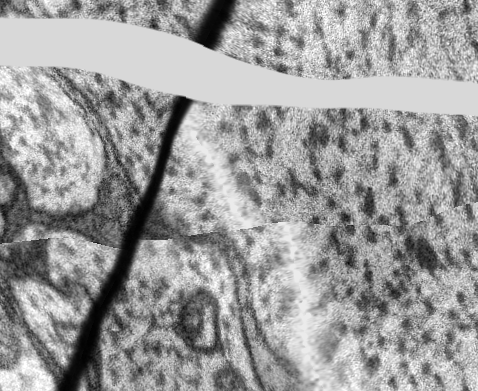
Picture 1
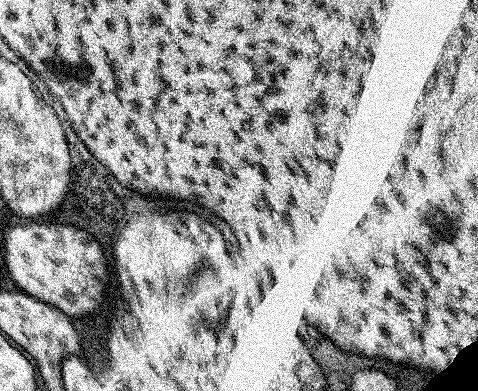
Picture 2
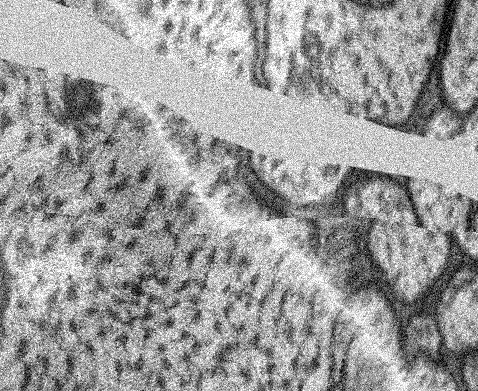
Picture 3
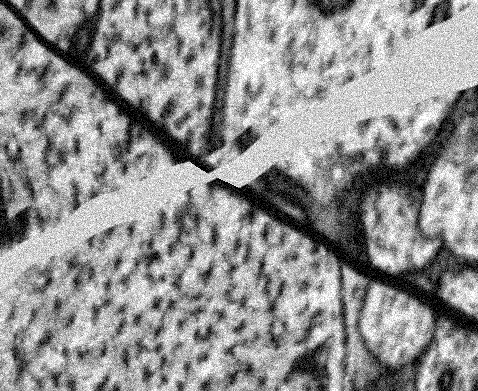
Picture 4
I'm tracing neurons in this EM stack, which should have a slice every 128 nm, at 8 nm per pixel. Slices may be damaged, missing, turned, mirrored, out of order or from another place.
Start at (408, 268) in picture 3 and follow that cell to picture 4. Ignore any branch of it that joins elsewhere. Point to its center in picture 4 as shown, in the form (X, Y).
(396, 248)

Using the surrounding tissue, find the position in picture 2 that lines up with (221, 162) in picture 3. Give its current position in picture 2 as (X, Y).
(246, 220)

